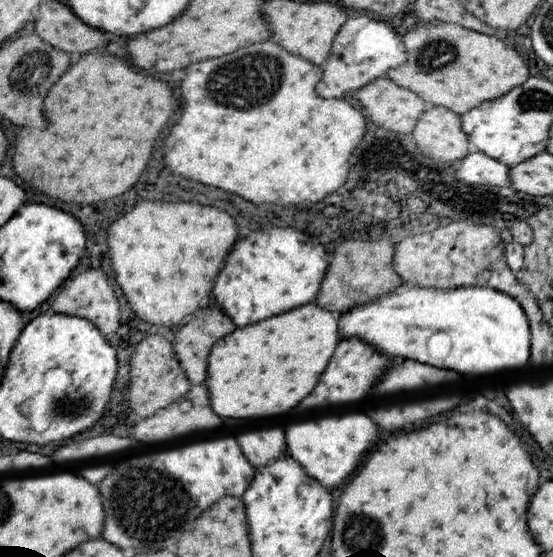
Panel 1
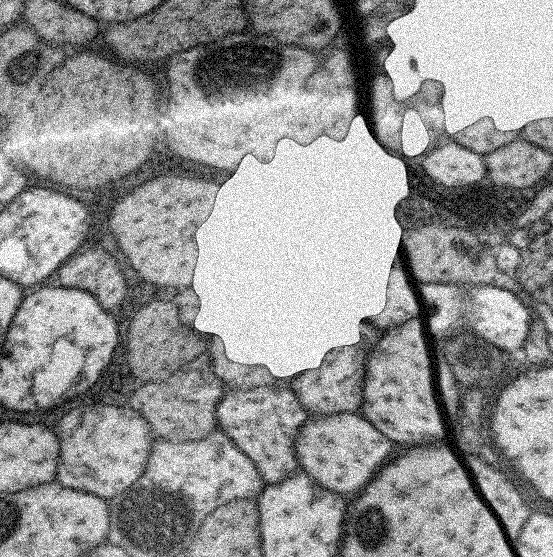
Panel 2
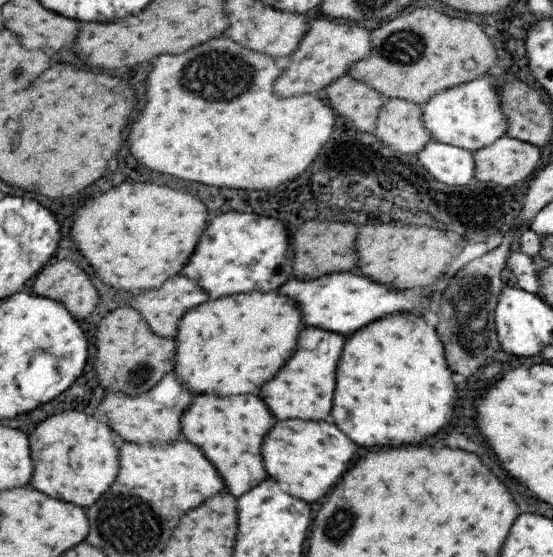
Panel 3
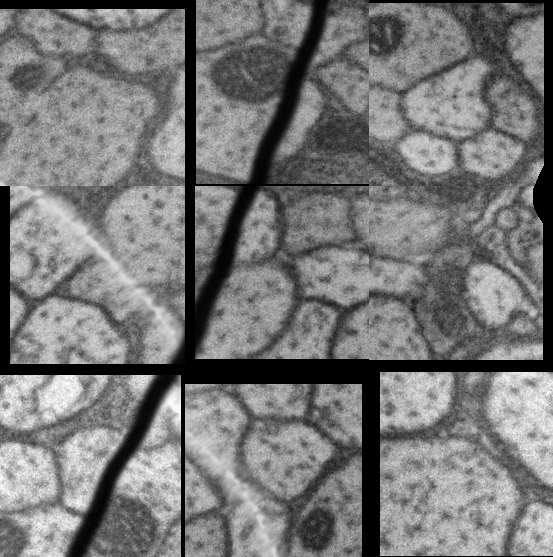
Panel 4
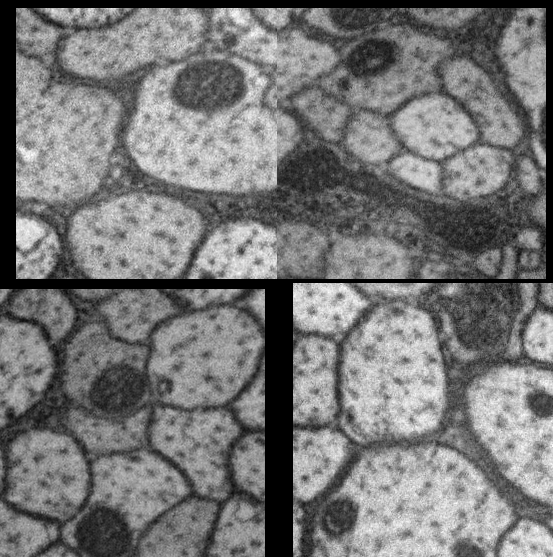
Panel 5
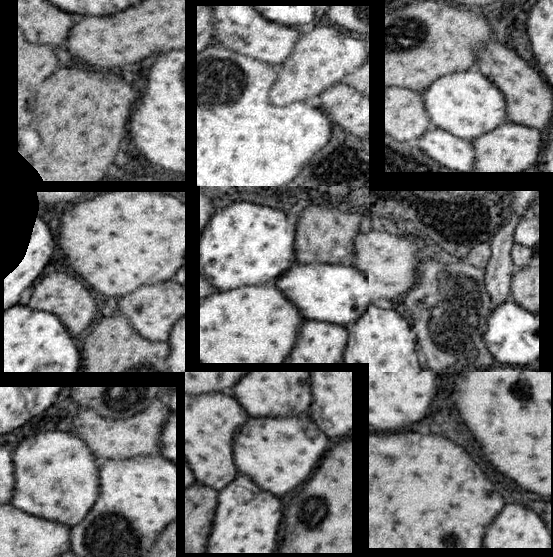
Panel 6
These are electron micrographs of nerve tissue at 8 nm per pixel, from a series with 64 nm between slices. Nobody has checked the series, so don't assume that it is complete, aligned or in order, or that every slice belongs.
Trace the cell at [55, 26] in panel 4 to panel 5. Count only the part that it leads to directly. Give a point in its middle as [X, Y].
[34, 35]

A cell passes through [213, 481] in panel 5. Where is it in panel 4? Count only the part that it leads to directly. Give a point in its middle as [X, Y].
[203, 431]

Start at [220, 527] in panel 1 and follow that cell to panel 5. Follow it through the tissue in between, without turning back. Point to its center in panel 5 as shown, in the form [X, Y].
[172, 550]

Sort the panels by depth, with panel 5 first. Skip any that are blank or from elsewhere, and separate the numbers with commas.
5, 6, 3, 4, 2, 1

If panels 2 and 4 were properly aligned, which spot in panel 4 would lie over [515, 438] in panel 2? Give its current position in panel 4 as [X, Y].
[517, 422]

